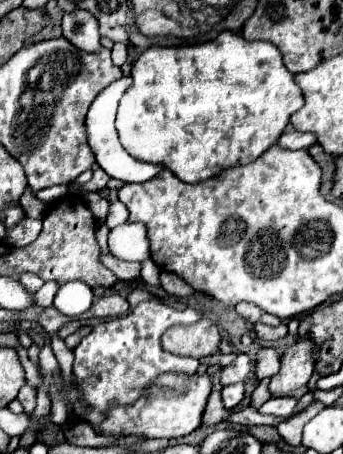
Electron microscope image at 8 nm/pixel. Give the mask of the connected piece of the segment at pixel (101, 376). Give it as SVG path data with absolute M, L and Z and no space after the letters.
M147 300L141 302L135 310L131 310L123 318L97 324L93 332L85 336L81 344L73 350L75 352L73 372L79 380L83 400L87 400L91 406L91 412L83 420L87 420L89 424L99 424L105 418L103 410L107 404L135 402L141 390L147 388L153 382L153 378L157 378L163 372L195 374L199 368L199 360L165 352L161 346L161 334L175 324L193 324L201 318L203 314L197 308L175 310L163 304L161 300Z

